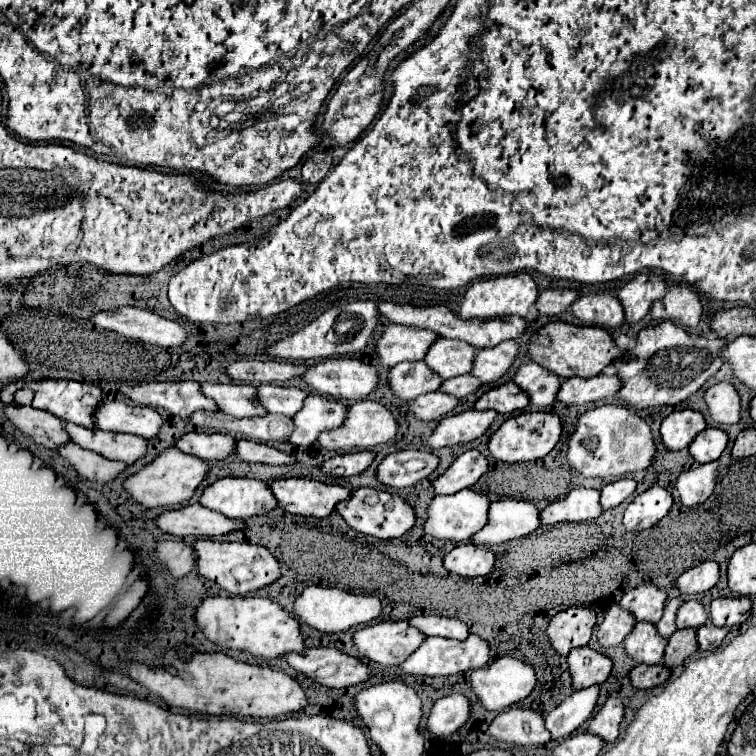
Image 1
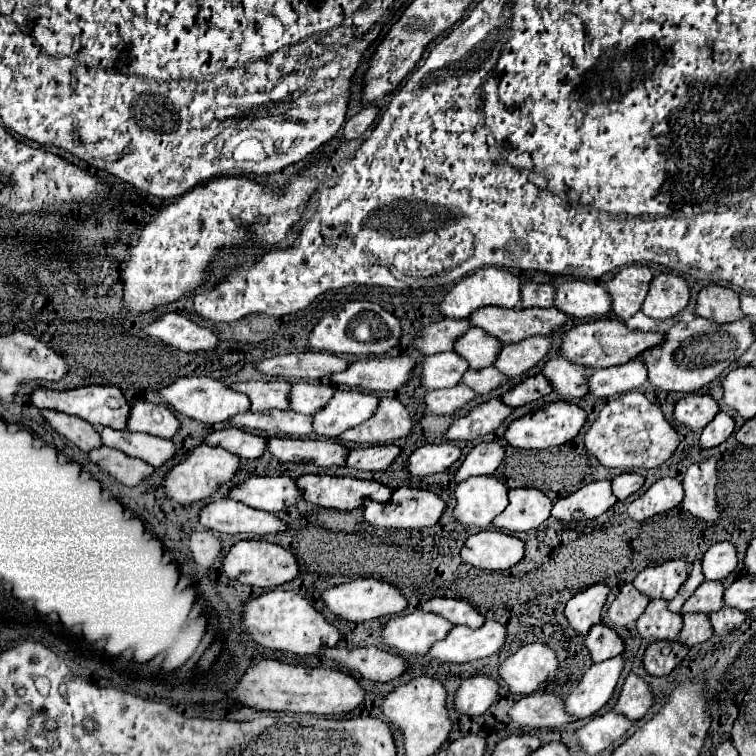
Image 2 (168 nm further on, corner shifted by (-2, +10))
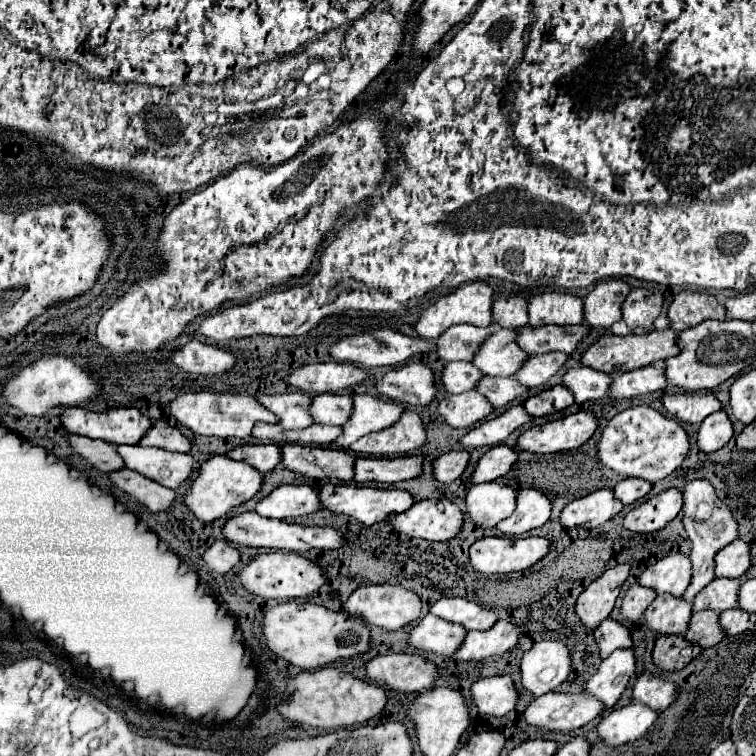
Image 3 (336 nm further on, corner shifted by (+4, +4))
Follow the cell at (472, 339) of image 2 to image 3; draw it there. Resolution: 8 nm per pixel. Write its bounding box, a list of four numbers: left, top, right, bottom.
[472,328,528,376]

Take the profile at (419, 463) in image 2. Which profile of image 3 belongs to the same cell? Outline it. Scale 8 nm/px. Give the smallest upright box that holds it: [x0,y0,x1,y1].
[434,452,470,484]

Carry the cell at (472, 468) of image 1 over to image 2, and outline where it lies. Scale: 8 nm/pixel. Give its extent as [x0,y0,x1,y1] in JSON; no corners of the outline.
[454,442,504,482]

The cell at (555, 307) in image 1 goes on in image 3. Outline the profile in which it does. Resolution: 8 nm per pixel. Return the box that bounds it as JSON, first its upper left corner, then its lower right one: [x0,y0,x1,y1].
[492,296,528,328]

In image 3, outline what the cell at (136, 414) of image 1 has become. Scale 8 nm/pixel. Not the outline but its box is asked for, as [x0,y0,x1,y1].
[140,420,192,454]

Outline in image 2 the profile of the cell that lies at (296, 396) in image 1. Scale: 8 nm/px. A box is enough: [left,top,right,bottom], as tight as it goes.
[288,382,334,414]

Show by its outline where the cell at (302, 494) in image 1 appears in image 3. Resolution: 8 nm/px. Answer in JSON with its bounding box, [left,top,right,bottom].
[320,484,414,526]

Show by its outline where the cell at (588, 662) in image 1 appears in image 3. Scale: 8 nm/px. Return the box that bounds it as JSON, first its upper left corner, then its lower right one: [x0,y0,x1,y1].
[594,618,632,658]

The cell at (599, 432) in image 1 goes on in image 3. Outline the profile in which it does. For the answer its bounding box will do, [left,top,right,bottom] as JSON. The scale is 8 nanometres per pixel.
[598,406,690,482]

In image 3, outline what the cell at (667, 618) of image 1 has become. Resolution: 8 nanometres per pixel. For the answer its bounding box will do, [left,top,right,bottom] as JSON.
[682,480,738,600]

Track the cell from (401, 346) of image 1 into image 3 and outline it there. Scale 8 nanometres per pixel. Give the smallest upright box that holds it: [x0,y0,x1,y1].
[436,324,498,362]

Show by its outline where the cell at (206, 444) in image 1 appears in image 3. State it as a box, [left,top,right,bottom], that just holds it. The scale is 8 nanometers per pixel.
[228,444,282,474]

